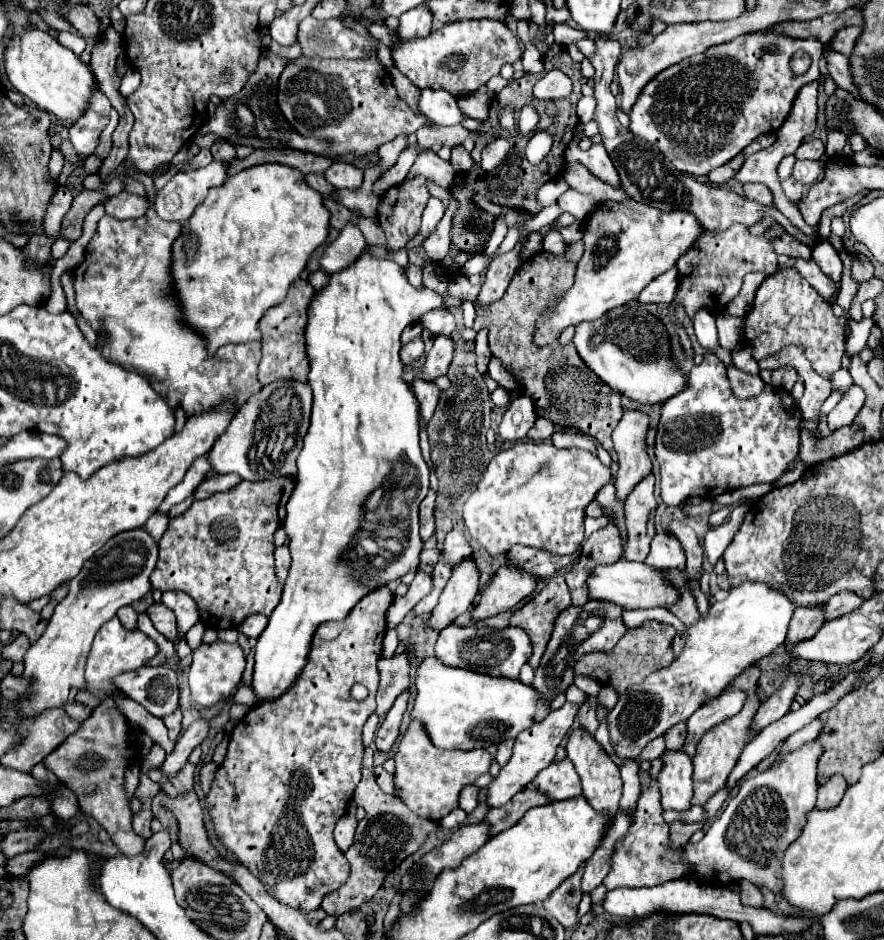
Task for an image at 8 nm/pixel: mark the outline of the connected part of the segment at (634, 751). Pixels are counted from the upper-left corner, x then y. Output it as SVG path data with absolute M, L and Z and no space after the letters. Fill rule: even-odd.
M746 582L732 588L724 602L712 602L708 616L704 620L700 618L698 624L688 630L664 608L622 610L622 620L628 628L638 628L646 620L658 620L672 624L678 632L686 632L688 642L670 666L650 674L642 684L630 686L612 708L608 720L616 756L638 758L642 748L654 740L654 736L662 736L674 724L686 722L706 698L718 696L744 668L782 646L794 610L796 604L780 588L762 582Z

